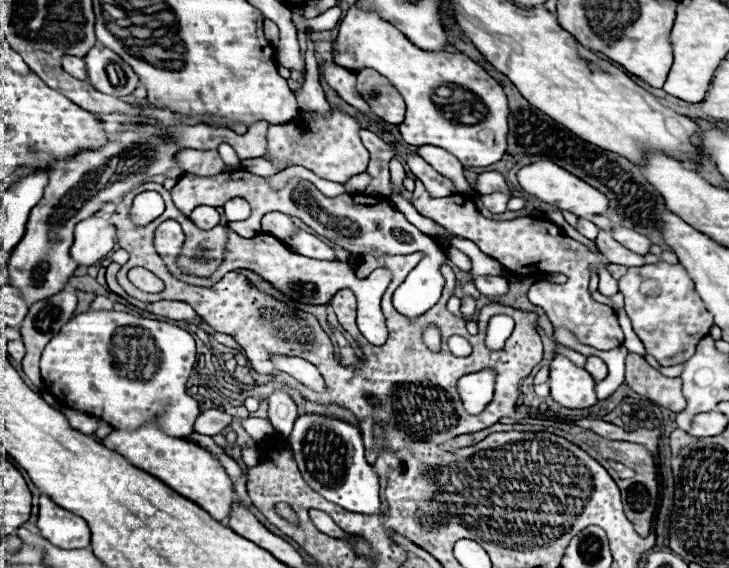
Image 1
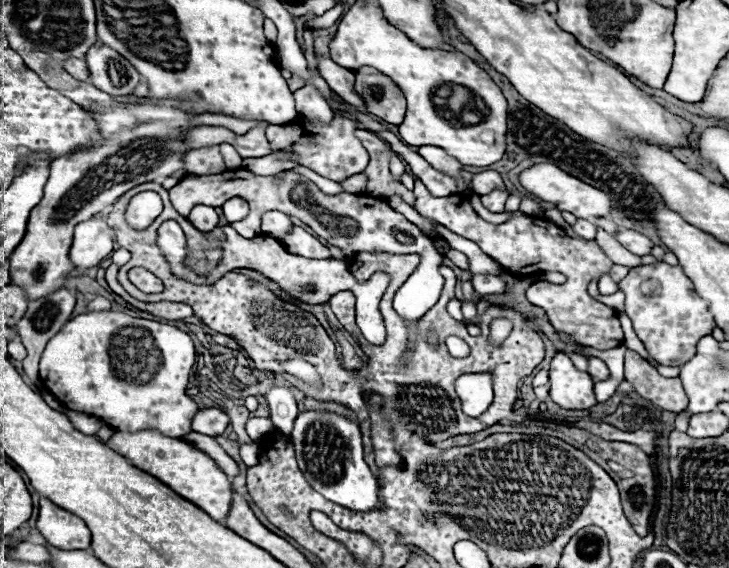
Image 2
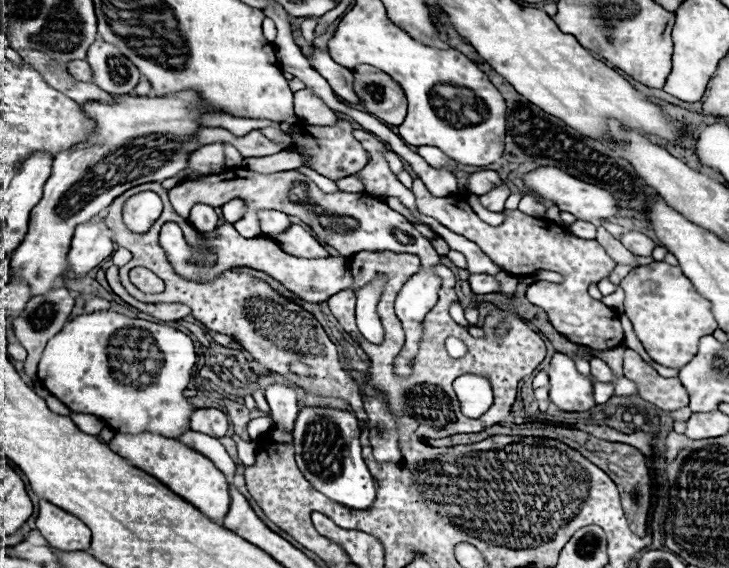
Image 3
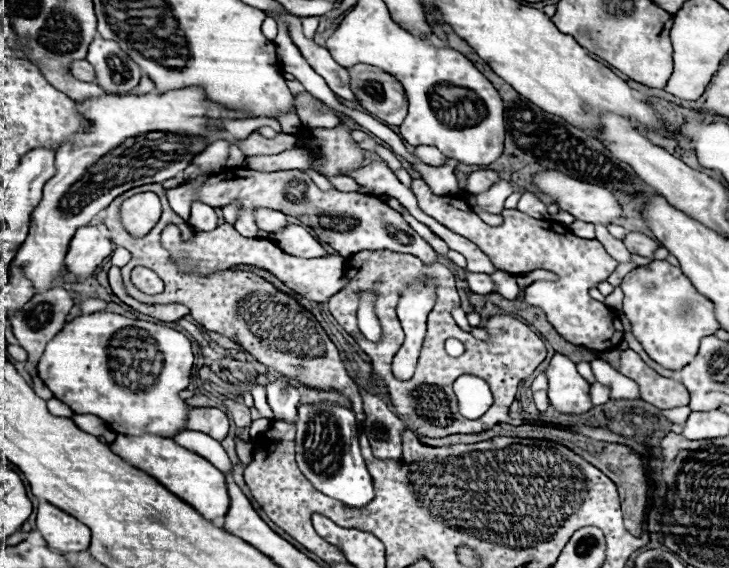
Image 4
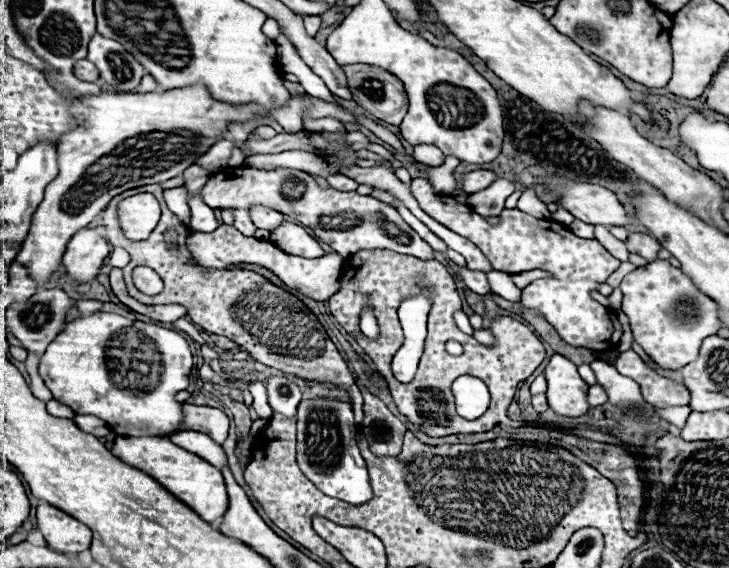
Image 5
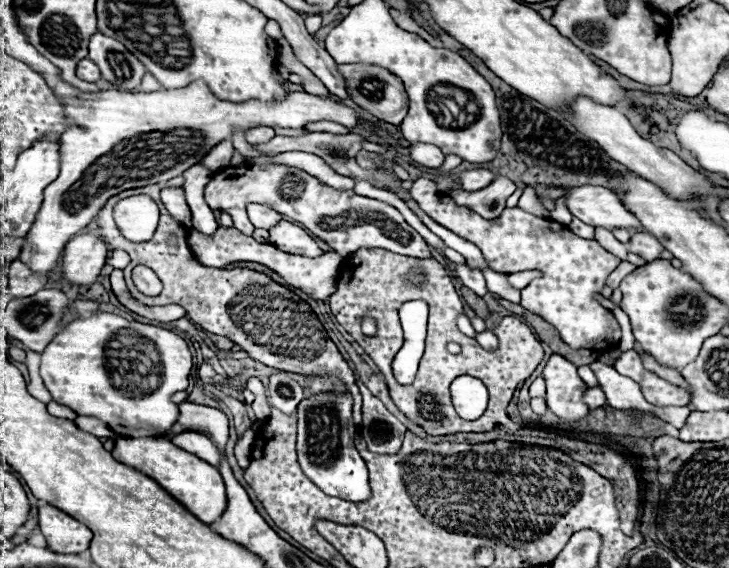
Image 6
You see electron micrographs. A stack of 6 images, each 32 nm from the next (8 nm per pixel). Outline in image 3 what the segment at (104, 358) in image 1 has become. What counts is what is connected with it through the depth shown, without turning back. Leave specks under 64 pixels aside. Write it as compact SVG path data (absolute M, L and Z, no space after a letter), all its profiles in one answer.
M102 310L76 316L48 344L38 366L38 378L60 402L72 412L94 414L102 418L114 432L156 432L168 438L178 438L190 430L190 416L196 410L182 392L190 382L190 370L196 362L192 340L172 326L148 326L156 322L128 318L118 312Z

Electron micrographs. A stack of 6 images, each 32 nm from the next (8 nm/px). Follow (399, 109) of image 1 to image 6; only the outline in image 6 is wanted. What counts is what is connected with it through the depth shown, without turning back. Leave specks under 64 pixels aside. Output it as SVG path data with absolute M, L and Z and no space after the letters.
M342 64L338 68L340 68L340 72L346 78L346 88L348 88L350 98L360 108L368 110L378 120L384 120L384 122L394 124L394 126L400 126L400 122L404 120L404 116L408 112L408 96L404 92L402 80L398 76L392 76L392 72L388 72L386 68L372 66L372 64Z

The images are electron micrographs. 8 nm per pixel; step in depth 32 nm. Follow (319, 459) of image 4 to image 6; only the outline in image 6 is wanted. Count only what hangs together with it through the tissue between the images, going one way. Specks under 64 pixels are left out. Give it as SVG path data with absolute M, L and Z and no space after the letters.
M316 394L298 404L298 464L302 472L328 496L348 502L364 502L372 496L368 470L354 446L352 434L352 396Z

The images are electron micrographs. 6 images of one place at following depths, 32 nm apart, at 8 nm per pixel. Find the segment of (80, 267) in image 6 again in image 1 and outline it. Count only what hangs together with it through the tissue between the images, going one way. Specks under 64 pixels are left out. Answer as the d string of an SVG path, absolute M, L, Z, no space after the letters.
M90 216L76 224L72 258L80 266L92 266L102 260L116 244L116 228L104 216Z

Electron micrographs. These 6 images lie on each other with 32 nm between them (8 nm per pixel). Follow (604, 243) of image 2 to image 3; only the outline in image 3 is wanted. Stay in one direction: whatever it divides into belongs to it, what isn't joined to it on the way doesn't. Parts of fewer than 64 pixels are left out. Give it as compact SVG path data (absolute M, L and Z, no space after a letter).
M598 226L596 242L606 250L606 254L608 254L616 264L632 264L632 266L638 266L636 256L632 256L632 254L630 254L610 232L606 232L602 226Z

